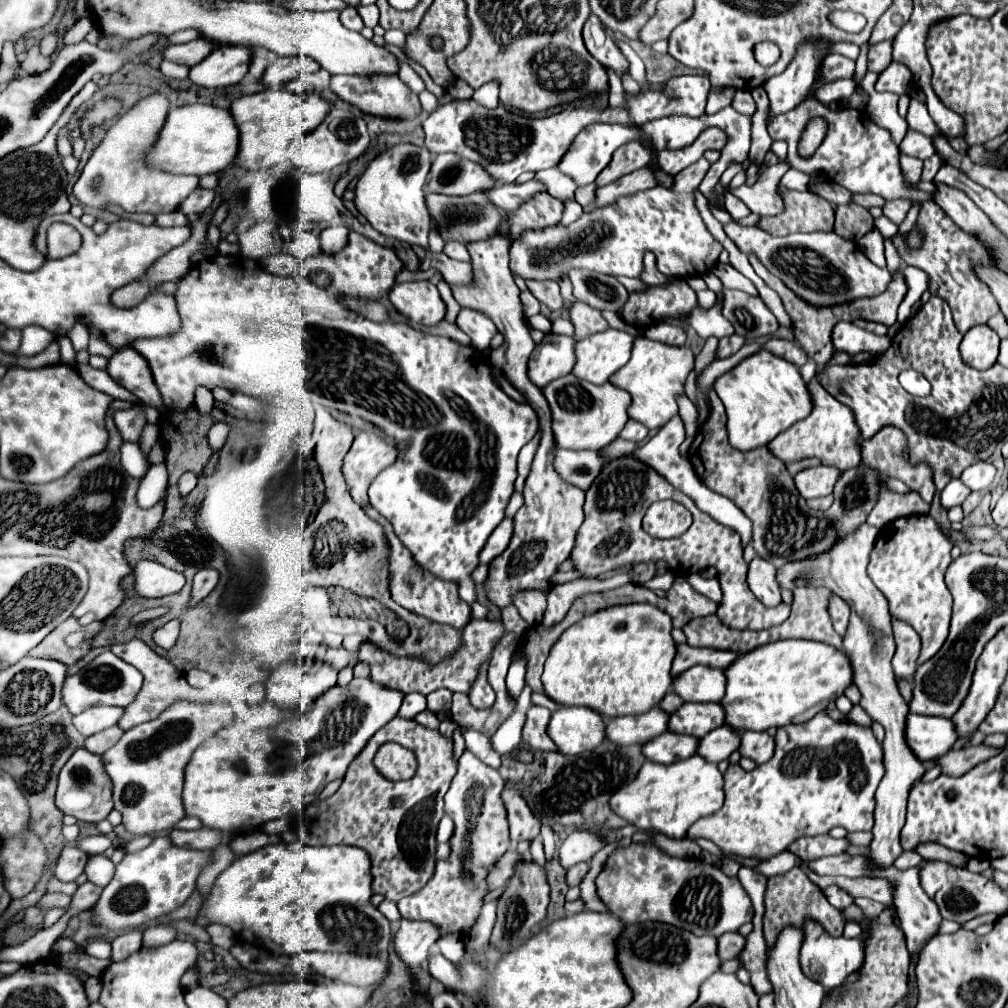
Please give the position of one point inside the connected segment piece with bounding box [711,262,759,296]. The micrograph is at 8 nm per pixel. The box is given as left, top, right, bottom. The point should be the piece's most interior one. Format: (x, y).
(726, 273)

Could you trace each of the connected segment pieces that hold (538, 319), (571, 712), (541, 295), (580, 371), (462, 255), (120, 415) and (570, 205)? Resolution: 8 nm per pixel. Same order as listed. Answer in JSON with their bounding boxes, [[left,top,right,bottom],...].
[[528,314,552,334],[547,706,605,754],[525,280,563,310],[571,328,633,384],[443,242,471,262],[115,404,147,444],[561,200,583,226]]

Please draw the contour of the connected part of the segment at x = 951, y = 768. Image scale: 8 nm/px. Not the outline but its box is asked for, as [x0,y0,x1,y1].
[935,746,999,776]

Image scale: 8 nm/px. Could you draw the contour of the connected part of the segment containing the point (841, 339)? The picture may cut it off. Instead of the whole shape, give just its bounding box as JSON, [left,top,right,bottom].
[831,322,891,356]

